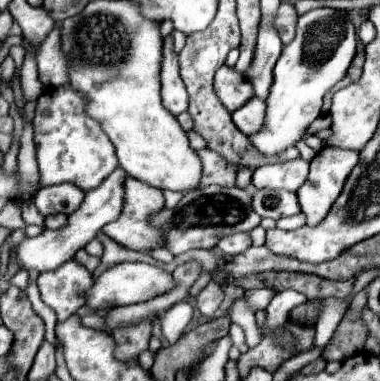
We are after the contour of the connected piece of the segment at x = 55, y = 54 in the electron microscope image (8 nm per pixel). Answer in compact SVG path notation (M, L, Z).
M53 28L47 38L37 46L35 50L37 58L37 70L39 70L39 80L43 86L63 86L67 84L67 62L65 54L61 54L61 44L59 44L59 28Z

